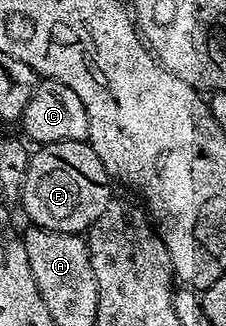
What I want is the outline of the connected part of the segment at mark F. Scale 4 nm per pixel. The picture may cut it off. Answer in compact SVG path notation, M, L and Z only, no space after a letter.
M54 141L48 145L39 145L36 150L31 153L29 171L25 171L25 183L18 199L18 204L23 205L24 215L31 220L28 222L36 229L86 234L94 221L113 204L113 182L101 159L97 159L97 151L93 151L93 147L87 141Z

